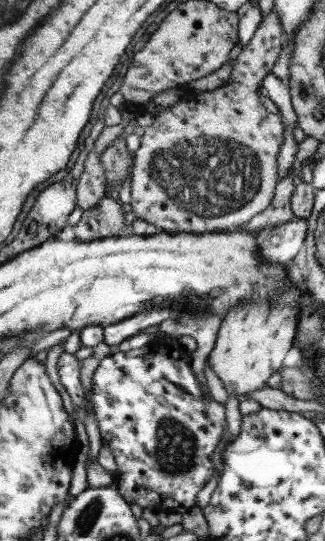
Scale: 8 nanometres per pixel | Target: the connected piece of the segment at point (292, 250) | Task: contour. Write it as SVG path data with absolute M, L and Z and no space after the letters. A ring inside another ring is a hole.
M305 218L277 225L264 234L259 243L266 264L287 264L305 246L309 222Z

